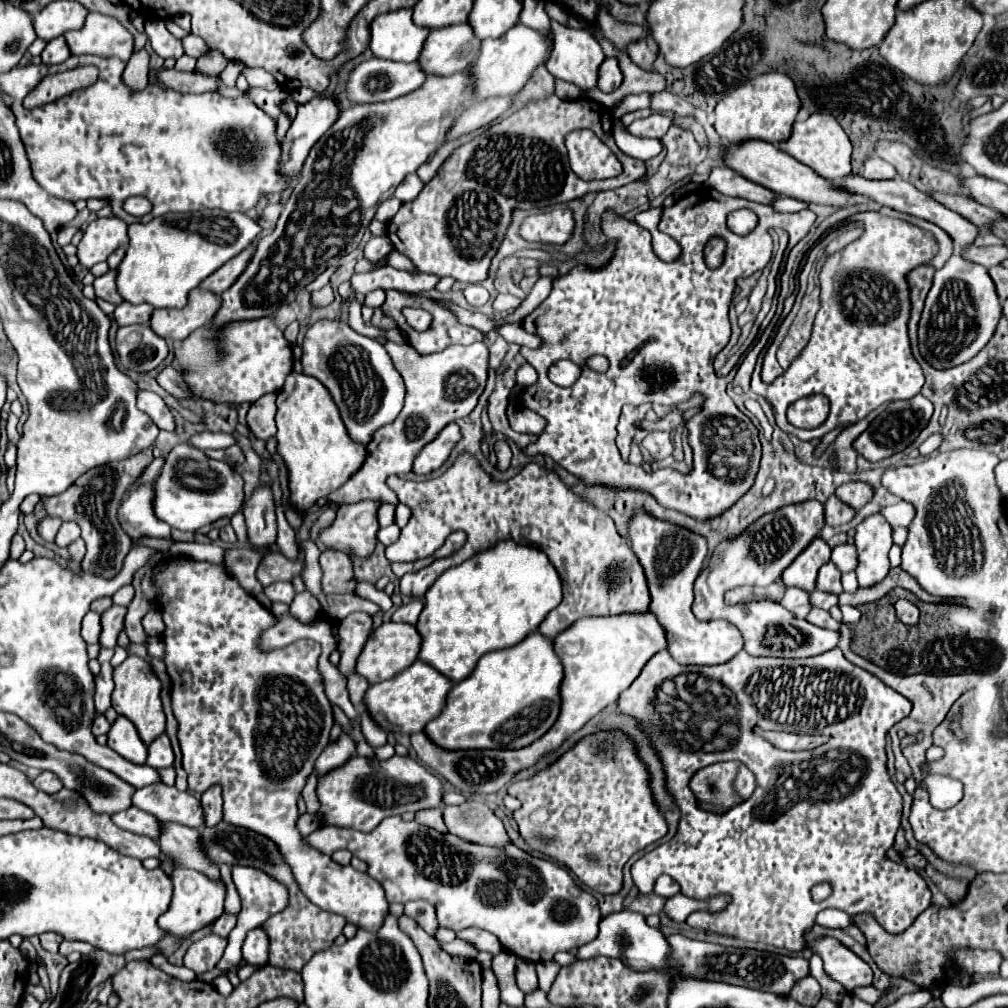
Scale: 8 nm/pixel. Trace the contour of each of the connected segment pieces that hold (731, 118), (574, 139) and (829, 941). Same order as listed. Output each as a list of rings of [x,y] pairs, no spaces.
[[[767,72],[739,86],[735,92],[727,94],[715,106],[717,116],[715,130],[721,138],[725,138],[731,144],[739,144],[749,138],[779,144],[787,140],[787,136],[791,136],[791,126],[795,122],[797,112],[799,112],[799,98],[793,80],[781,72]]]
[[[575,130],[565,138],[569,150],[571,170],[585,181],[608,179],[622,172],[622,165],[615,154],[591,132]]]
[[[818,938],[807,942],[806,947],[823,958],[823,970],[829,978],[839,982],[847,992],[869,986],[873,982],[873,970],[857,954],[845,948],[835,938]]]

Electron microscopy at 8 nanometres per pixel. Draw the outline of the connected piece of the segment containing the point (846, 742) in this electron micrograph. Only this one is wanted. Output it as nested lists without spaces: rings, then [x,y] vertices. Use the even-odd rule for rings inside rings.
[[[839,648],[813,658],[795,660],[757,658],[741,650],[735,660],[719,666],[681,666],[667,652],[659,652],[645,664],[631,688],[621,692],[619,710],[649,726],[665,764],[667,786],[681,808],[675,838],[657,846],[633,864],[631,874],[635,886],[641,894],[651,894],[657,876],[667,874],[679,882],[681,892],[689,898],[705,900],[721,892],[733,896],[729,908],[721,914],[691,914],[687,918],[689,926],[799,952],[805,948],[805,934],[815,926],[815,916],[823,908],[839,908],[851,918],[857,914],[871,914],[889,934],[903,932],[923,910],[929,908],[931,892],[923,878],[915,870],[885,858],[901,820],[901,794],[891,782],[887,770],[886,736],[891,724],[911,712],[911,702],[885,686],[877,676],[851,664]],[[759,674],[761,682],[753,680]],[[765,674],[775,674],[775,680],[773,676],[767,680]],[[729,718],[737,718],[737,726],[731,724]],[[755,726],[761,730],[787,730],[793,734],[823,734],[829,742],[809,752],[745,752],[737,746],[737,740],[741,738],[743,746],[743,732],[751,732]],[[725,760],[743,762],[755,774],[757,788],[749,800],[719,816],[697,806],[689,780],[705,766],[703,762]],[[829,872],[835,872],[835,884],[839,880],[839,886],[829,880]],[[821,882],[831,884],[833,892],[825,902],[813,902],[811,888]]]

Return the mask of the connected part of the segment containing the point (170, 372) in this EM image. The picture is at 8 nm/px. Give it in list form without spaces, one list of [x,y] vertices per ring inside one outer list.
[[[165,366],[159,376],[157,376],[157,384],[167,390],[169,394],[173,394],[175,398],[187,398],[193,396],[189,392],[189,388],[183,384],[183,376],[179,374],[179,370],[175,370],[175,366]]]

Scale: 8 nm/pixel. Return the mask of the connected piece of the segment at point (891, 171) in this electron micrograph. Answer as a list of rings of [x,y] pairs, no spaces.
[[[873,156],[863,164],[863,176],[869,180],[891,180],[897,176],[897,172],[889,162]]]

